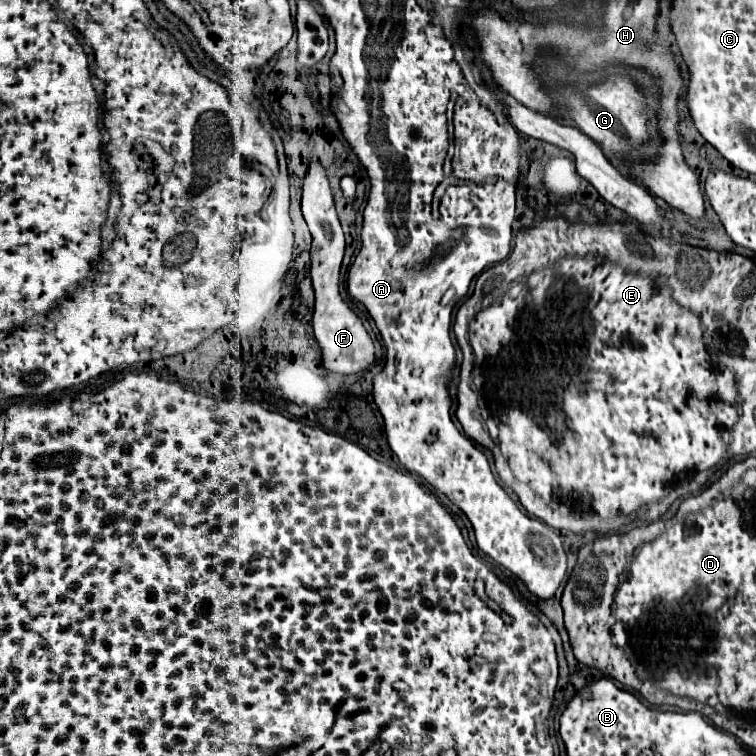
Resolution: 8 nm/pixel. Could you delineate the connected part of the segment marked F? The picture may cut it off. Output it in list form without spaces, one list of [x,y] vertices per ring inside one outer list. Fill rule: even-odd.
[[[319,161],[309,163],[309,169],[303,181],[301,211],[313,235],[311,269],[309,269],[309,275],[313,279],[313,289],[315,289],[313,329],[323,351],[323,367],[333,373],[343,373],[343,375],[363,371],[373,365],[375,347],[361,319],[351,311],[347,301],[341,297],[341,265],[343,265],[343,255],[345,255],[345,237],[343,237],[341,223],[335,213],[335,201],[333,201],[333,191],[329,185],[327,171]]]

